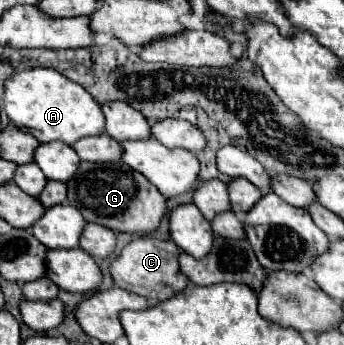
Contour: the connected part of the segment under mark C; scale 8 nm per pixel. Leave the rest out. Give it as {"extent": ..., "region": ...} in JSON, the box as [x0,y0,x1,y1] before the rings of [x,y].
{"extent":[109,236,187,302],"region":[[[141,236],[131,240],[121,250],[121,254],[111,262],[109,272],[119,288],[135,292],[151,302],[161,302],[185,290],[187,286],[187,276],[179,272],[177,258],[179,258],[179,248],[175,246],[173,240],[157,240],[153,236]]]}

